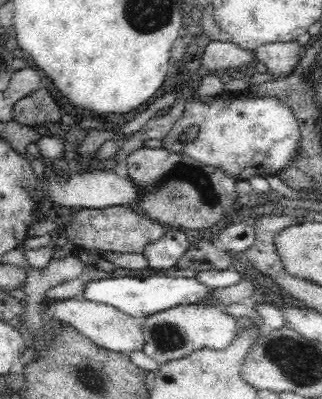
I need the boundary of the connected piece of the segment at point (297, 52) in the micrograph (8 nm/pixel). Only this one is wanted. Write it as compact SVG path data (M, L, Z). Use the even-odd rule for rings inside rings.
M296 40L272 42L257 48L255 56L258 61L265 63L267 71L276 79L283 78L291 73L302 55L303 46Z

